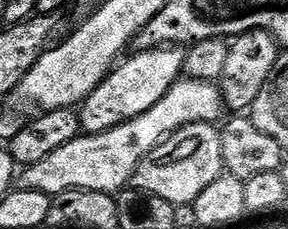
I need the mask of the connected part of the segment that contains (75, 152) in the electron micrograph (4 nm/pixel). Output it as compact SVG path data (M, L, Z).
M181 77L154 105L151 109L146 109L138 117L110 129L106 133L97 135L80 134L74 141L67 142L60 149L54 149L48 157L42 157L40 161L34 161L34 165L23 168L18 175L18 187L21 191L41 191L50 196L57 196L64 191L106 191L109 193L119 193L133 182L136 170L140 164L151 156L152 150L158 146L161 141L168 138L178 129L182 129L188 123L210 123L215 124L216 118L220 114L225 114L224 98L220 96L220 89L216 83L207 83L197 79Z

